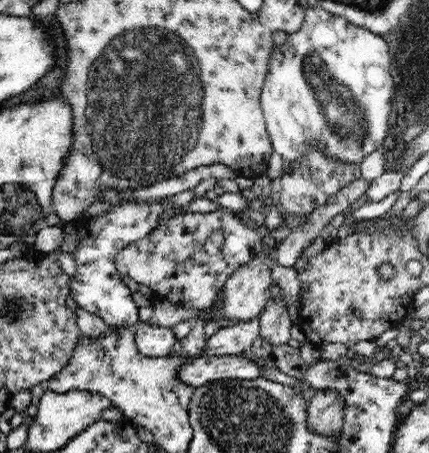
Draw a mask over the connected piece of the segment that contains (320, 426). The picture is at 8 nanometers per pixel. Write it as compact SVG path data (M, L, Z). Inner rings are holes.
M337 390L313 391L307 404L307 426L318 435L337 435L343 428L345 400Z

